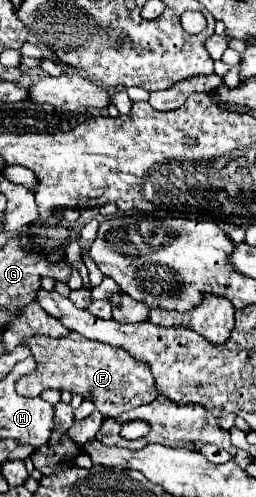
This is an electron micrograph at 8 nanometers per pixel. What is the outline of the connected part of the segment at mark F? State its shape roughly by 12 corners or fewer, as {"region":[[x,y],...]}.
{"region":[[75,332],[27,340],[45,388],[93,400],[103,416],[157,398],[149,366]]}

